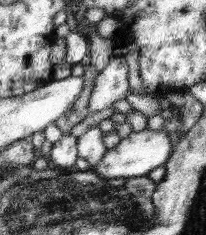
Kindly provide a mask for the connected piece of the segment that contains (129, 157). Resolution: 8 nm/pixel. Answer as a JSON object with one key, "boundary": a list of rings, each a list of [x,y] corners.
{"boundary":[[[144,129],[138,132],[132,131],[128,136],[120,139],[120,142],[107,150],[102,157],[102,161],[93,169],[98,173],[98,176],[107,180],[111,178],[136,178],[147,176],[152,173],[153,169],[158,169],[159,166],[166,165],[169,161],[170,154],[173,153],[174,142],[170,134],[164,129],[150,130]]]}

